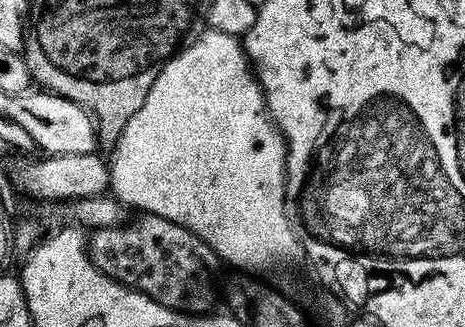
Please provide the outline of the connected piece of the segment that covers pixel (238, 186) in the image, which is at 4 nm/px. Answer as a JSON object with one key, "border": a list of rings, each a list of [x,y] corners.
{"border":[[[205,28],[204,32],[195,41],[185,44],[169,61],[165,61],[158,79],[150,87],[150,95],[146,95],[146,103],[134,111],[130,123],[122,131],[118,144],[115,146],[112,159],[110,157],[111,176],[114,178],[114,197],[140,213],[153,213],[162,219],[170,219],[182,227],[186,227],[198,239],[202,239],[216,252],[221,262],[229,261],[237,265],[237,270],[257,278],[273,277],[275,284],[292,285],[296,281],[296,264],[302,261],[300,241],[296,238],[296,232],[288,222],[288,212],[284,202],[284,180],[286,171],[286,159],[288,147],[284,136],[268,116],[268,107],[264,104],[264,93],[260,90],[260,82],[257,81],[255,72],[249,62],[248,55],[244,51],[241,38],[222,35],[222,31],[214,31]]]}

